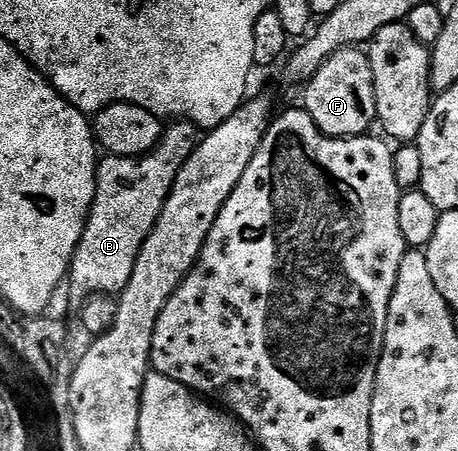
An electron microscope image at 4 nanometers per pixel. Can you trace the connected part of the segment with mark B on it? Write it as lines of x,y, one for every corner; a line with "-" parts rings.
176,119
165,128
159,143
149,153
144,153
140,157
108,155
97,164
94,203
86,227
82,231
82,239
72,257
72,268
66,278
66,290
68,289
76,307
82,306
88,298
96,294
118,295
128,286
130,275
134,275
134,263
138,263
138,255
142,251
150,231
154,231
154,227
158,223
158,215
162,215
162,207
166,207
166,199
176,186
178,171
182,171
186,159
190,159
197,144
197,126
193,125
191,121

